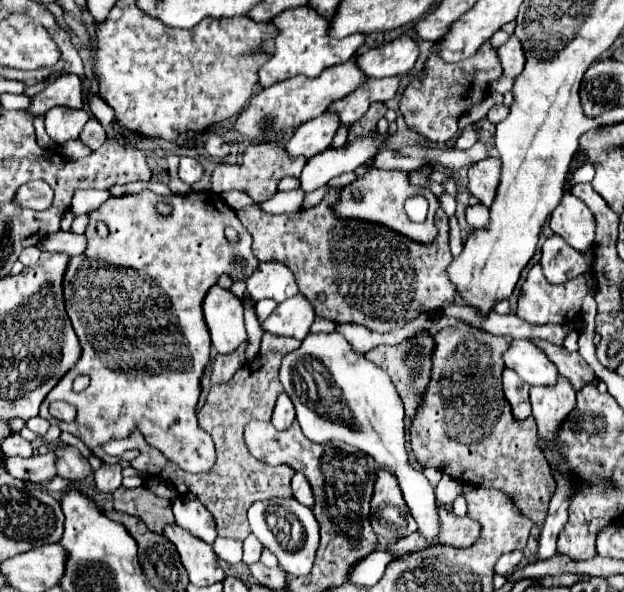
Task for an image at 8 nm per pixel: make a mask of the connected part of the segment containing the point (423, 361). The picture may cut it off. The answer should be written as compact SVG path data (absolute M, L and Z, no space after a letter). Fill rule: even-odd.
M422 331L422 333L418 333L418 335L410 337L410 339L404 339L404 341L398 343L398 345L392 345L392 347L380 345L380 347L370 349L370 351L366 353L366 357L368 357L370 361L374 361L380 369L384 369L384 371L390 375L390 379L392 379L392 383L394 383L394 387L396 387L402 403L404 403L406 417L408 417L410 421L412 421L414 415L418 413L420 403L422 403L422 395L426 393L426 387L428 387L428 383L430 383L432 353L434 353L434 337L432 337L430 333L426 333L426 331Z

